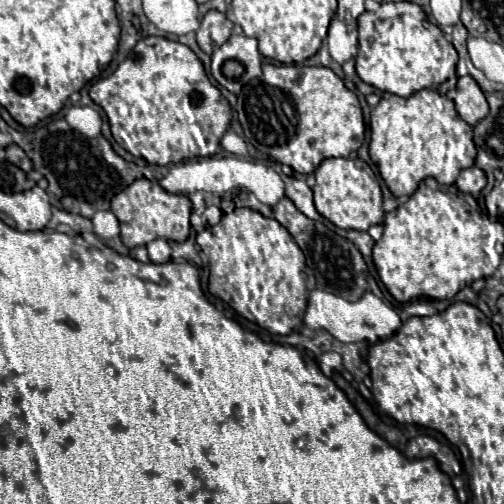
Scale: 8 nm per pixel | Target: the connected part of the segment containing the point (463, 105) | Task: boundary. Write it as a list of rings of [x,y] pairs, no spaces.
[[[466,75],[458,78],[454,102],[456,102],[458,114],[470,126],[478,124],[488,114],[488,102],[472,76]]]

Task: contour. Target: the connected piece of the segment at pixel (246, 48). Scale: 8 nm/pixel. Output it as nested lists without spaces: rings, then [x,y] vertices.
[[[232,34],[226,44],[214,50],[210,72],[220,86],[236,94],[240,84],[260,76],[260,66],[262,54],[258,52],[258,40],[244,34]]]

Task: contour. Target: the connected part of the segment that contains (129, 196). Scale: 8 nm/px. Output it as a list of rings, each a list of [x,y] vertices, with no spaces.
[[[140,178],[130,184],[120,196],[112,200],[112,212],[120,222],[120,238],[128,248],[144,246],[156,238],[172,240],[172,242],[186,242],[190,236],[190,214],[192,202],[184,194],[170,194],[166,192],[156,180]]]

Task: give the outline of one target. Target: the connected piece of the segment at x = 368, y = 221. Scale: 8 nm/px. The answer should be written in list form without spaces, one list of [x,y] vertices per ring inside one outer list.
[[[328,158],[316,168],[314,186],[316,210],[332,224],[344,230],[368,230],[374,224],[382,224],[382,190],[372,168],[360,158]]]

